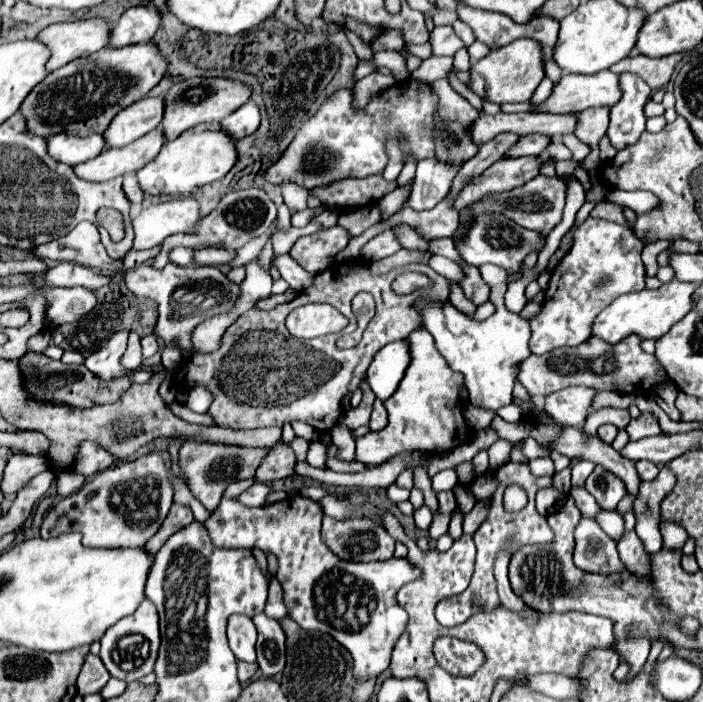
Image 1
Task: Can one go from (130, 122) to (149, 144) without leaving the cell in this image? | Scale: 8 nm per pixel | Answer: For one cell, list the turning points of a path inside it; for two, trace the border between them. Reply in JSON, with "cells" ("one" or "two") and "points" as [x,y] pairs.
{"cells":"two","points":[[105,149],[122,148],[138,140],[141,136],[148,134],[151,130],[160,127]]}

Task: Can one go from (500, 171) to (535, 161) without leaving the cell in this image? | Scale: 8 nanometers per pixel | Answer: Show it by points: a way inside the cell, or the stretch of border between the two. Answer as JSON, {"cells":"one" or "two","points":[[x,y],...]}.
{"cells":"one","points":[[517,165]]}

